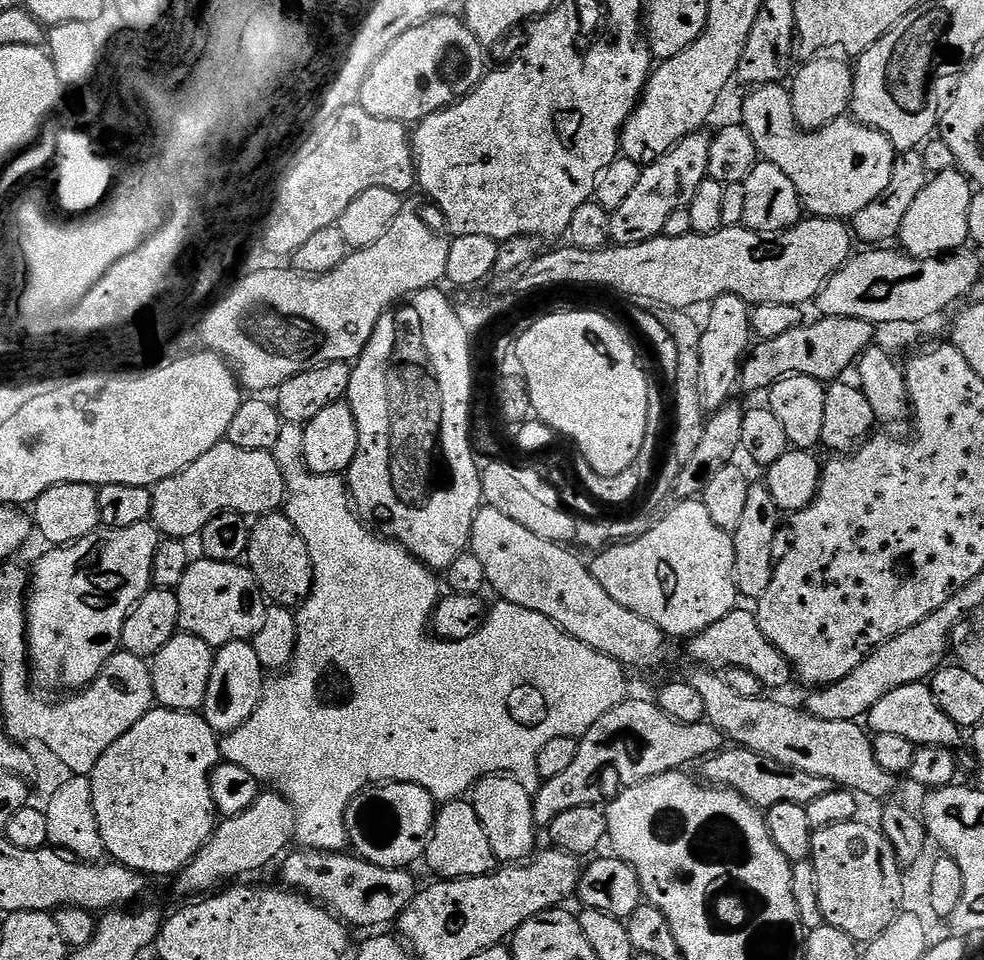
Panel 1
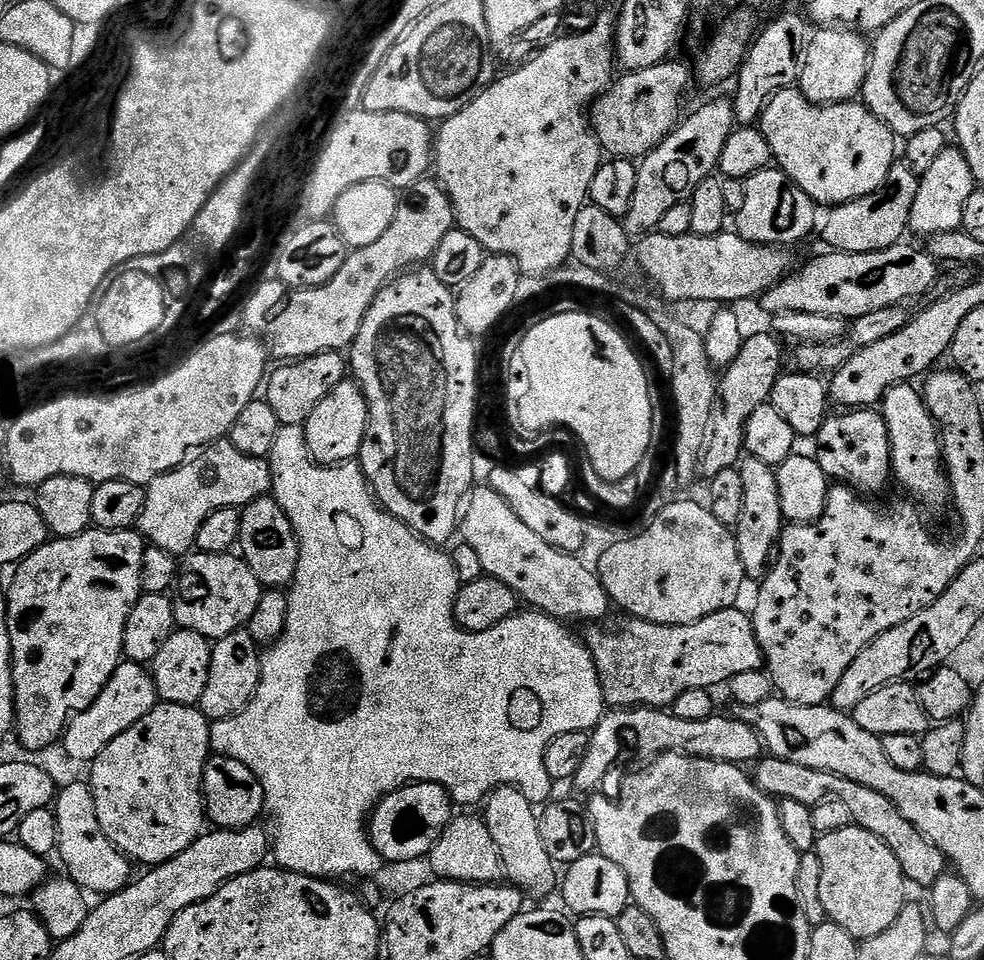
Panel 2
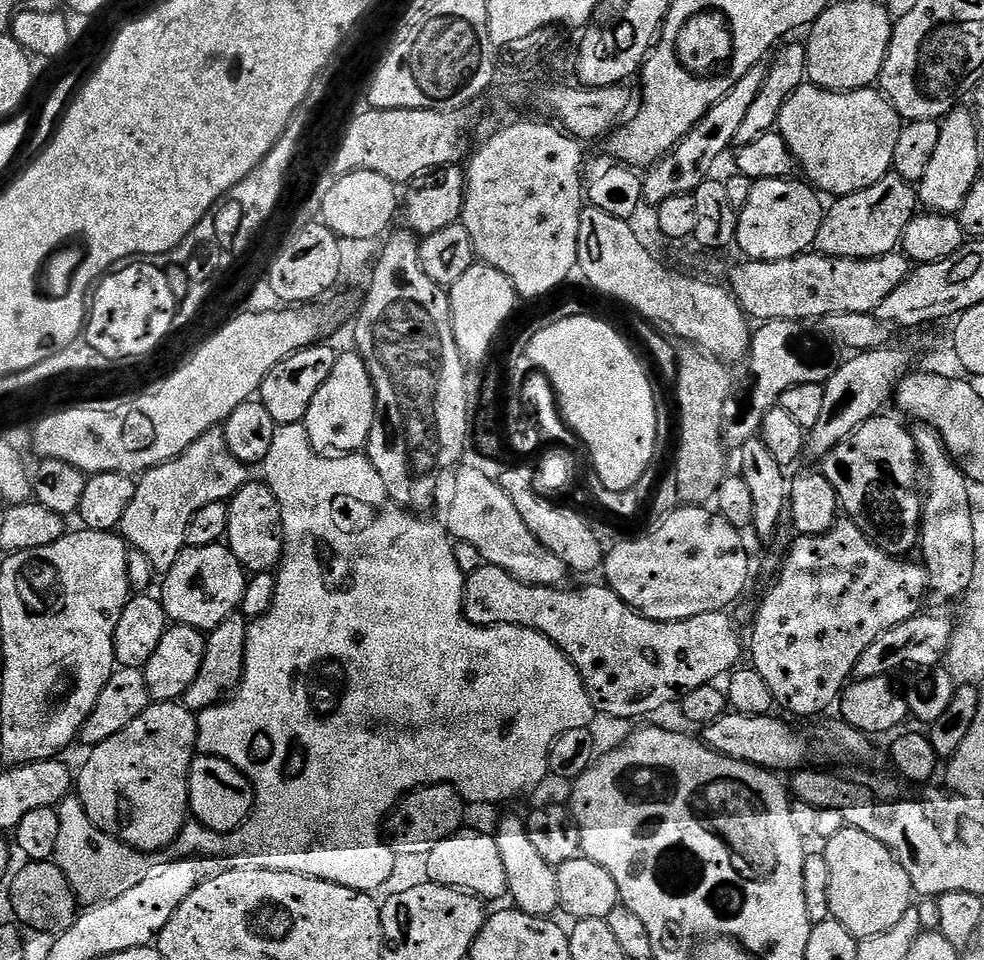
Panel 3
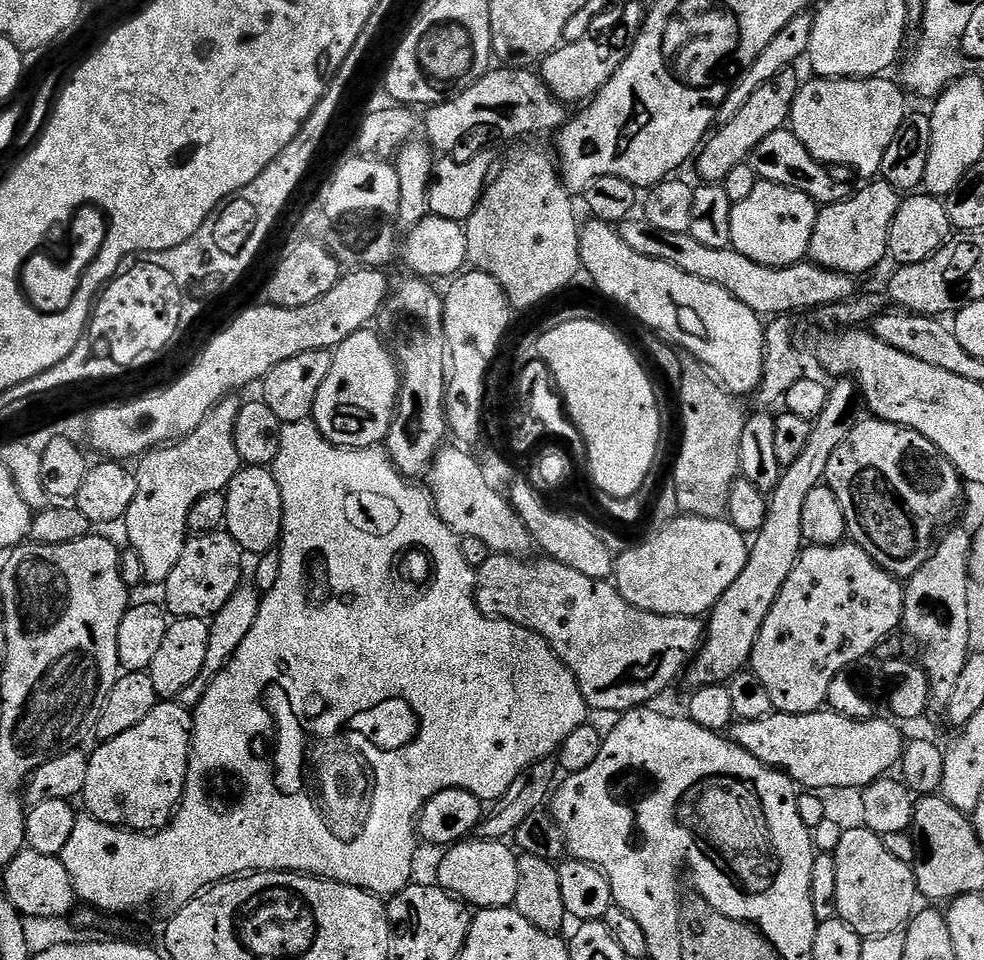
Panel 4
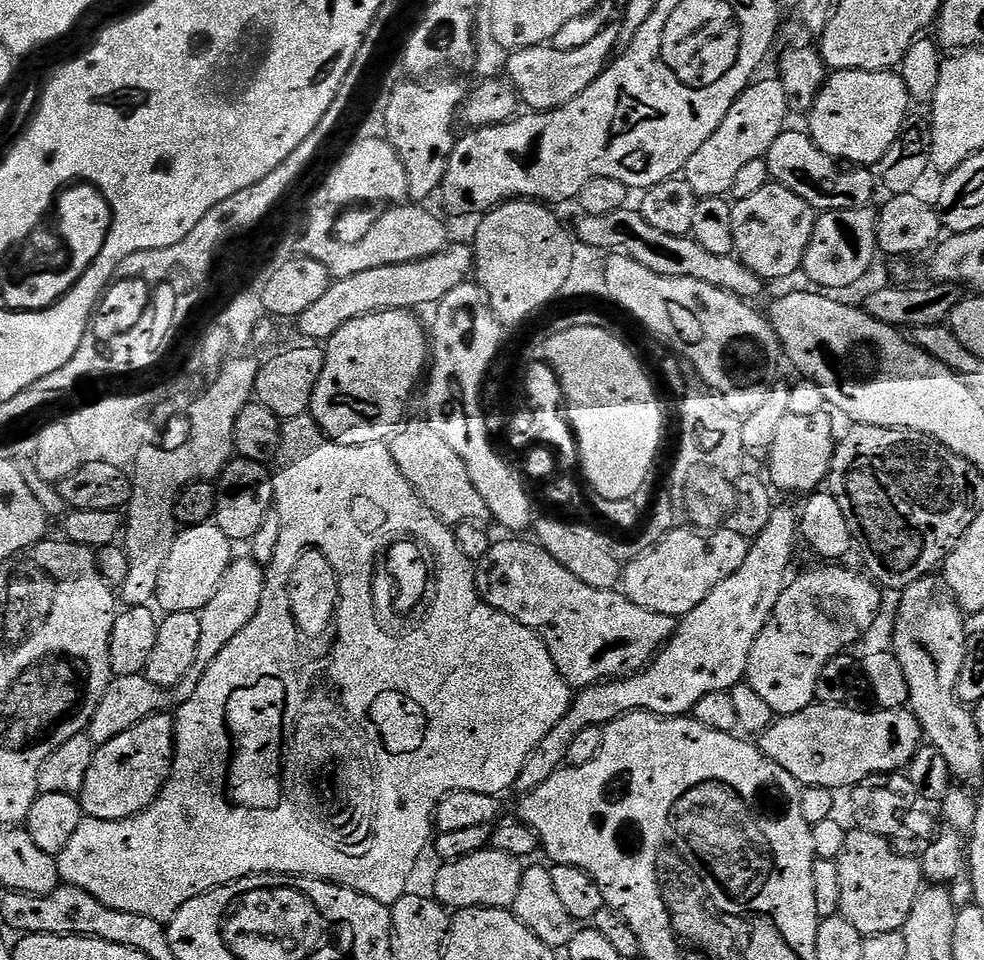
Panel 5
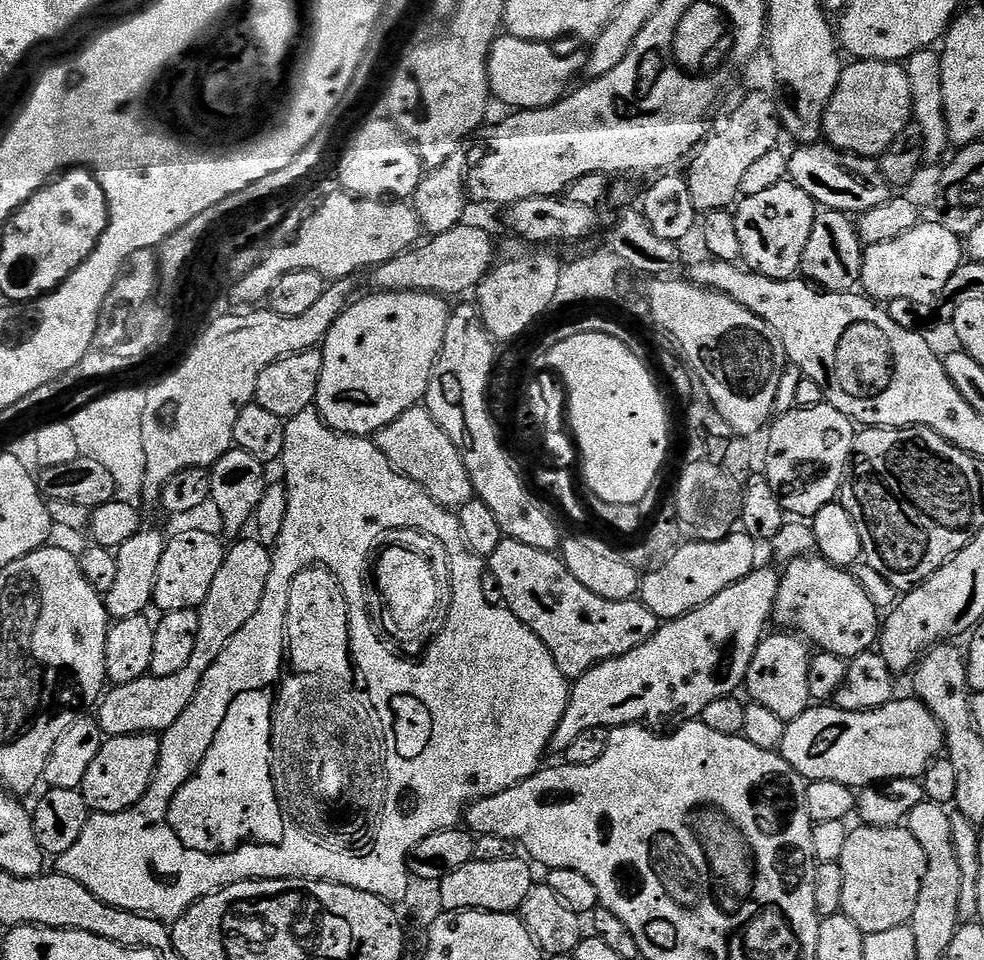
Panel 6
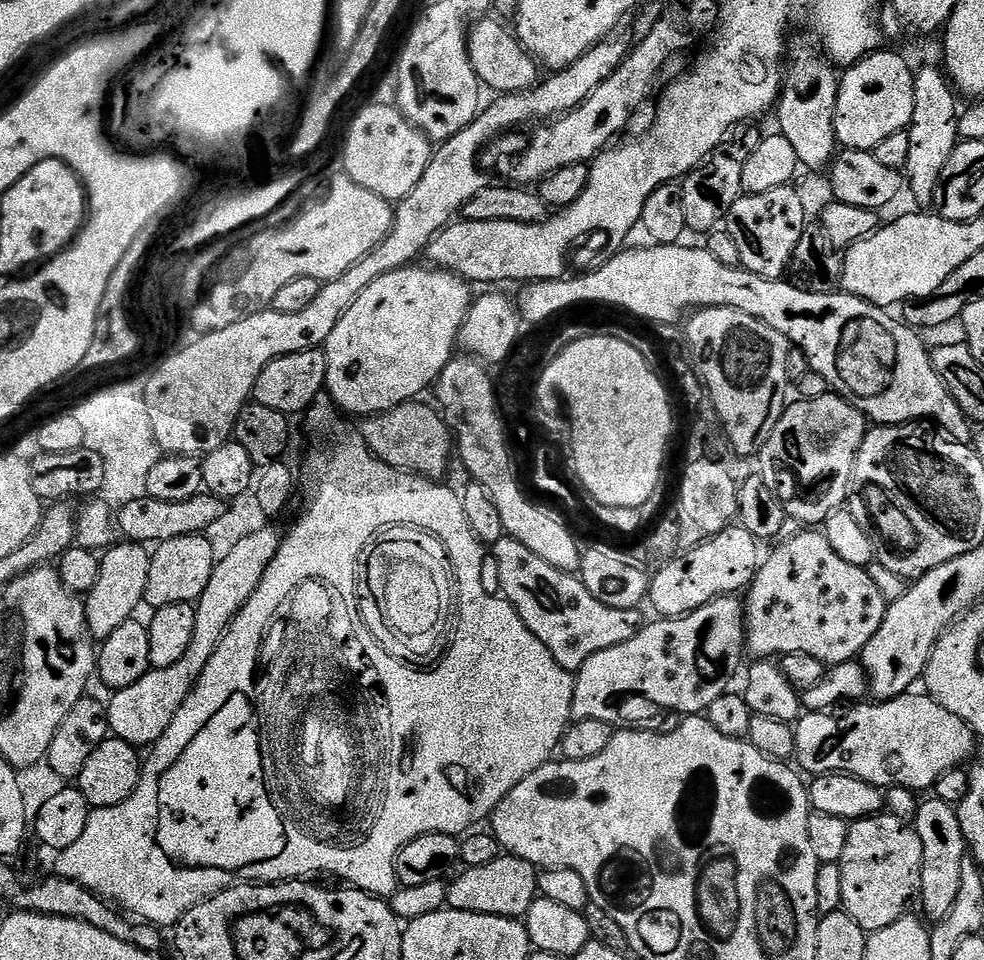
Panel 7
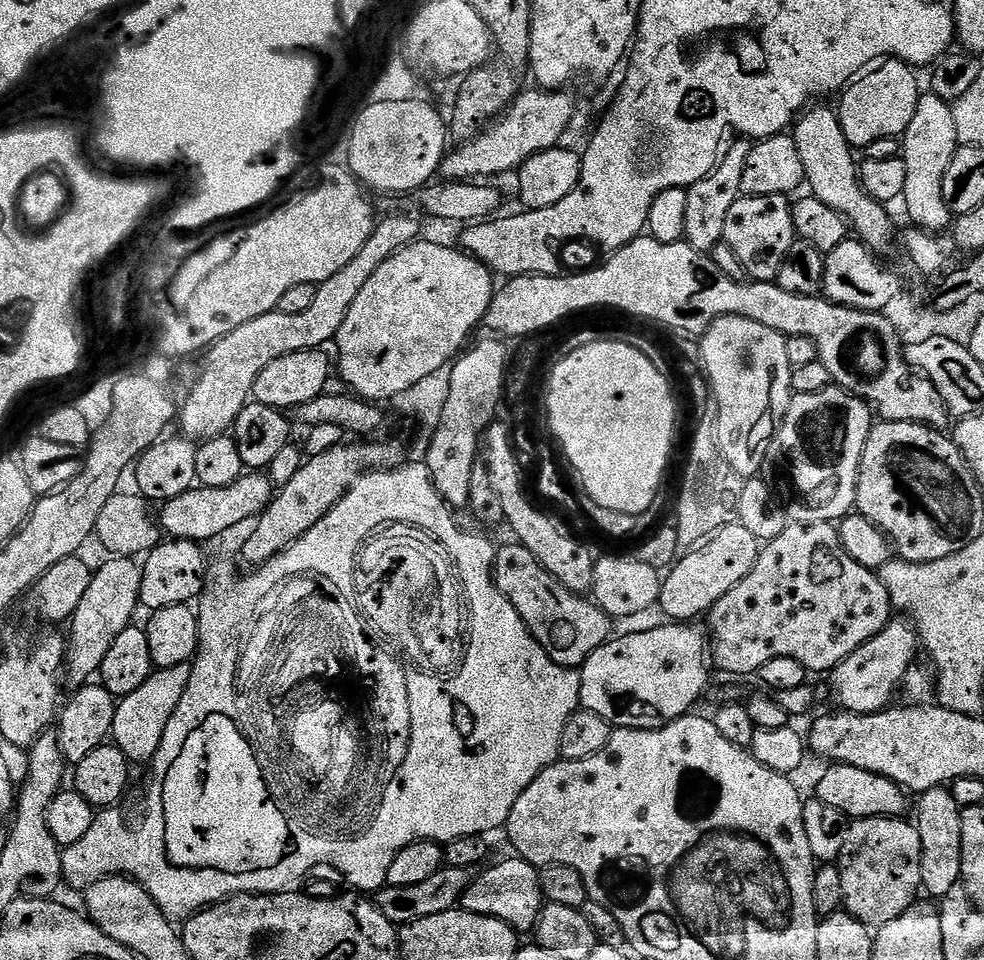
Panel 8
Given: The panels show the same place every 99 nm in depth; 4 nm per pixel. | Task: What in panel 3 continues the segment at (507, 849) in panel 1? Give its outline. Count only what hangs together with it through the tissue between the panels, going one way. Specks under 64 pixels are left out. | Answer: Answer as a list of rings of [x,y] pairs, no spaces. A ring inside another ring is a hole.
[[[504,816],[494,829],[498,851],[502,854],[502,866],[506,869],[508,896],[516,911],[531,916],[551,917],[560,906],[558,898],[558,874],[555,867],[538,855],[538,849],[530,843],[527,823],[516,816]]]

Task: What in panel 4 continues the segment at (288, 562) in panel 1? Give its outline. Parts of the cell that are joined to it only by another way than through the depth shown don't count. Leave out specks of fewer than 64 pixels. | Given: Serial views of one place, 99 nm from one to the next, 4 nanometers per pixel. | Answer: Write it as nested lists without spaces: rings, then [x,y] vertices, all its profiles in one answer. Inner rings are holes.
[[[241,467],[228,483],[224,497],[226,498],[224,528],[234,538],[241,553],[253,552],[253,557],[259,558],[279,545],[284,530],[284,511],[282,494],[278,490],[278,482],[271,467]]]

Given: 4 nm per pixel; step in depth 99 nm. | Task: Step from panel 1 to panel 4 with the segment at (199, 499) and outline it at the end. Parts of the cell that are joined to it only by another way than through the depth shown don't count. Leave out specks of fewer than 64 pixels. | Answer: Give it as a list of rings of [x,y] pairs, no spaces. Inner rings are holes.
[[[235,395],[227,396],[206,414],[206,418],[189,436],[183,437],[167,446],[152,449],[139,457],[135,465],[136,489],[134,490],[134,502],[130,502],[130,510],[124,515],[122,527],[128,531],[127,547],[136,552],[140,559],[140,569],[144,572],[144,579],[150,585],[163,585],[170,578],[170,570],[178,566],[178,558],[182,558],[184,542],[189,535],[188,514],[190,506],[202,498],[202,494],[214,494],[224,492],[228,483],[239,472],[242,461],[238,454],[238,446],[234,446],[234,422],[238,422],[241,401]]]

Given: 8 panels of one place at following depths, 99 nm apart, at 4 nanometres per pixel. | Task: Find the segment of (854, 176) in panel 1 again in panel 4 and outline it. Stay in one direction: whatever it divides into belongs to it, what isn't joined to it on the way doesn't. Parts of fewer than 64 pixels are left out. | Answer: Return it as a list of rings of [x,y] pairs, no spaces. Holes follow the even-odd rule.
[[[812,78],[812,81],[801,83],[800,92],[794,98],[792,103],[792,114],[790,117],[790,130],[798,138],[798,142],[802,142],[802,146],[806,146],[806,150],[820,164],[825,166],[833,166],[837,164],[840,168],[849,168],[852,172],[857,172],[860,176],[868,176],[864,178],[872,178],[879,173],[882,166],[882,158],[886,158],[886,150],[890,146],[890,142],[894,142],[894,134],[898,134],[898,126],[902,126],[906,115],[906,107],[904,108],[904,96],[901,85],[895,79],[889,78],[869,78],[866,80],[826,80],[823,78]]]

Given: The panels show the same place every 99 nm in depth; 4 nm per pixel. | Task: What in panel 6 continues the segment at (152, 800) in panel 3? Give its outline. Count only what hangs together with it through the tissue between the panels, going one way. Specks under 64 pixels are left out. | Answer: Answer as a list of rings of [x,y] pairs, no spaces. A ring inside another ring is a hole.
[[[137,734],[105,739],[102,750],[98,750],[94,762],[90,762],[90,770],[86,770],[86,778],[82,778],[78,789],[86,806],[93,813],[121,812],[135,806],[150,786],[159,757],[159,735]]]

